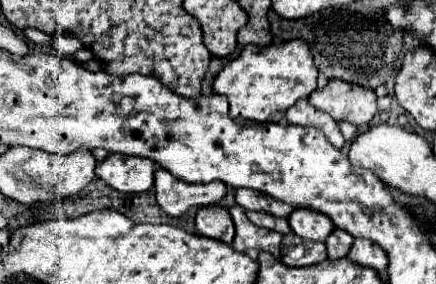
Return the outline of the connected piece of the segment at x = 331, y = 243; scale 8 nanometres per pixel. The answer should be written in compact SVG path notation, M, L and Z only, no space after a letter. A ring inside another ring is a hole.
M334 229L328 239L326 239L326 249L328 249L328 259L342 259L350 251L354 237L348 235L342 229Z

